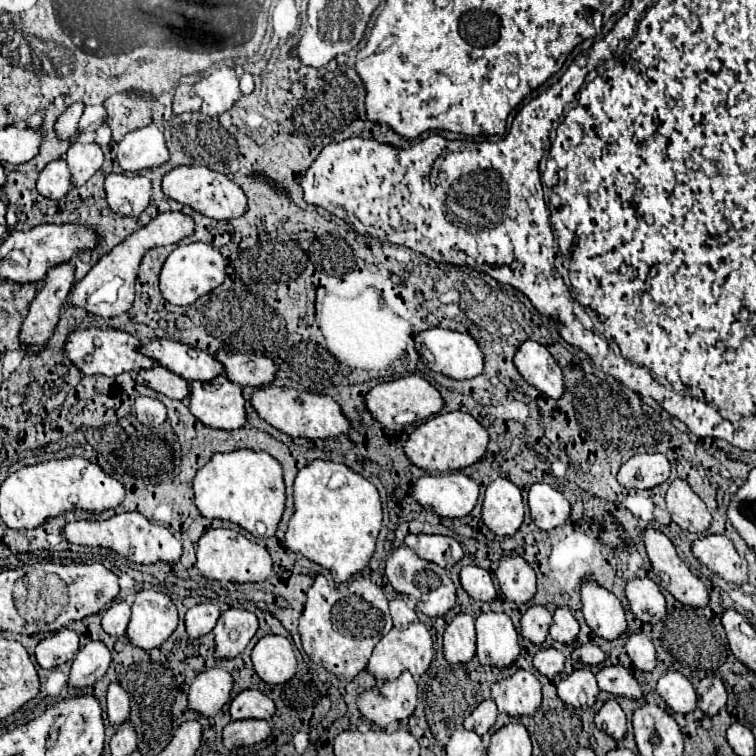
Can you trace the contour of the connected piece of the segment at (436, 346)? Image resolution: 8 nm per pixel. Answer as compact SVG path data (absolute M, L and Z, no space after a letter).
M433 327L427 331L421 331L417 335L417 349L419 349L419 357L421 361L435 373L443 373L451 379L473 379L483 371L483 353L479 349L479 345L475 343L473 337L469 337L467 333L459 333L459 331L451 331L451 329L441 329L441 327Z

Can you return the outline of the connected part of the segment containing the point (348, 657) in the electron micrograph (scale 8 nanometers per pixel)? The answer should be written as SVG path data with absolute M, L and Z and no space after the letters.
M319 575L307 591L307 603L299 619L301 643L307 657L345 681L351 681L367 667L373 647L391 627L387 597L375 583L363 577L357 577L347 587L331 587L329 581Z

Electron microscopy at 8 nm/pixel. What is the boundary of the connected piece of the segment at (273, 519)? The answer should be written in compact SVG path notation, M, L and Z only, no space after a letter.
M237 449L231 453L215 453L211 461L197 471L193 479L195 491L195 505L199 513L207 519L221 519L239 525L241 529L249 531L253 537L271 537L277 531L277 525L283 517L285 509L285 483L283 483L283 469L281 465L267 453L257 453L249 449Z

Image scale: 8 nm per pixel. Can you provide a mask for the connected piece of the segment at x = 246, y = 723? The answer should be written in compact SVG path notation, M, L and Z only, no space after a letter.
M243 719L243 721L231 721L223 729L223 745L227 749L241 747L241 745L255 745L259 741L265 741L271 735L269 723L259 719Z

